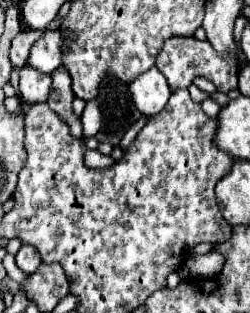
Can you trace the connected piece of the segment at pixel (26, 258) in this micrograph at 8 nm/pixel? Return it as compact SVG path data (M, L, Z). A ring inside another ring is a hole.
M24 244L16 254L16 264L24 274L34 274L34 270L40 266L40 262L42 262L40 254L30 244Z

